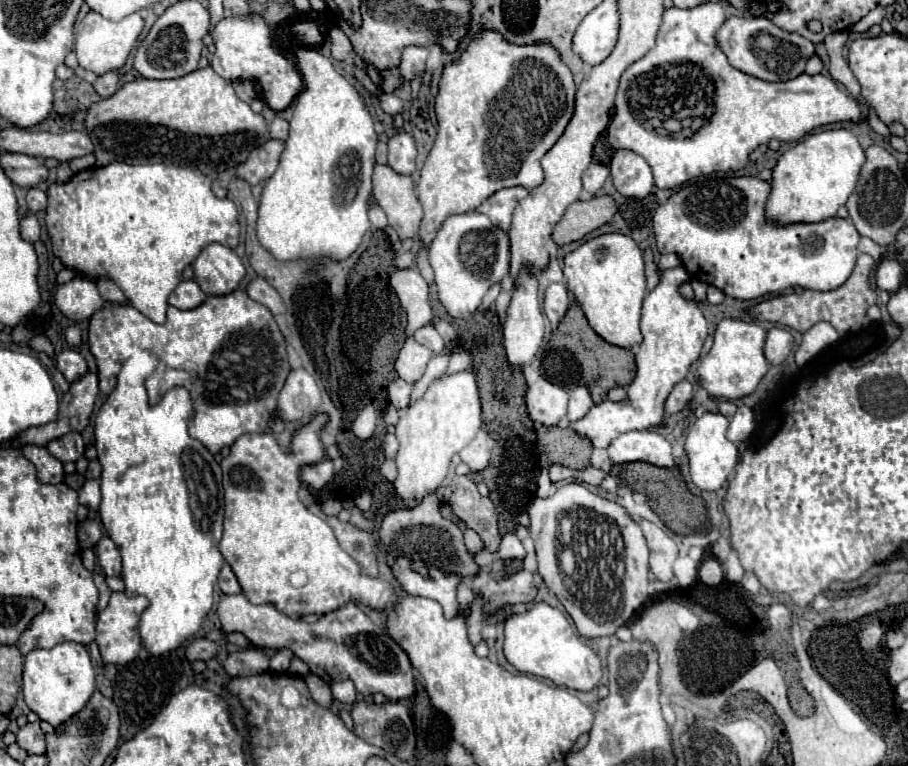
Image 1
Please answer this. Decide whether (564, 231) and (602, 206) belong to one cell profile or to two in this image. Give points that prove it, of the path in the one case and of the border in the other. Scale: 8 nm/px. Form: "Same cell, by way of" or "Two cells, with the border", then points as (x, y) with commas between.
Same cell, by way of (587, 223)

